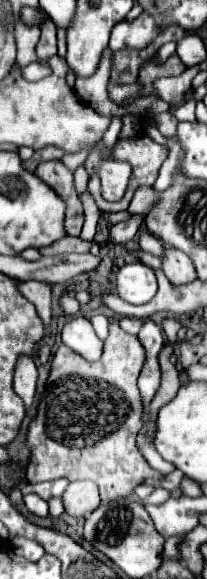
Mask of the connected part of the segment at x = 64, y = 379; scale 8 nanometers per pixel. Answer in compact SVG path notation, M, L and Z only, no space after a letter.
M119 323L109 325L109 335L105 341L103 357L95 363L79 357L69 347L59 347L51 361L51 371L47 377L45 393L39 401L37 415L27 427L25 445L29 449L29 483L37 481L55 481L55 479L91 479L99 485L99 493L103 501L113 501L121 497L129 497L133 489L147 479L161 479L145 463L145 457L139 453L135 439L141 429L141 393L137 391L137 379L141 367L145 363L145 349L141 347L135 335L121 331Z

